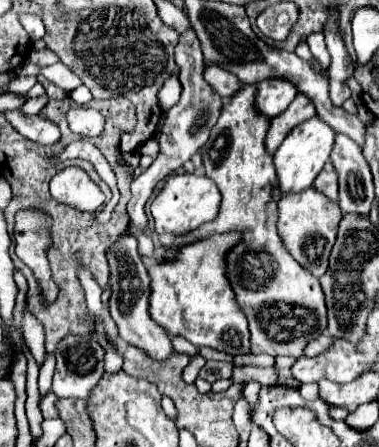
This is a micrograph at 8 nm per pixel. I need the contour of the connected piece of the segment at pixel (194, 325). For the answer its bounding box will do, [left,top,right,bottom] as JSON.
[150,233,250,355]

